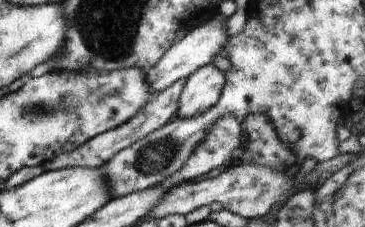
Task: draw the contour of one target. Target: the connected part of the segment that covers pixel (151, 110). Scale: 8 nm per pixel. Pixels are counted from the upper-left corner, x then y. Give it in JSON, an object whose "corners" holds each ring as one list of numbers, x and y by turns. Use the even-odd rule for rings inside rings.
{"corners":[[187,78,177,79,177,81,173,82,167,89,156,94,155,99,152,96,151,99,147,101,147,105,143,107,141,112,135,115,133,120,126,121,125,124,119,125,118,128,95,136,93,140,86,141,85,144,75,149,74,152,60,153,52,160,44,162,42,165,43,171,69,169,72,167,90,167,91,169,101,168,101,165,107,163,115,153,119,153,119,151,129,147,132,143,147,137,149,133,153,133,156,129,163,127,169,120,177,116,181,91,183,91,186,81]]}

